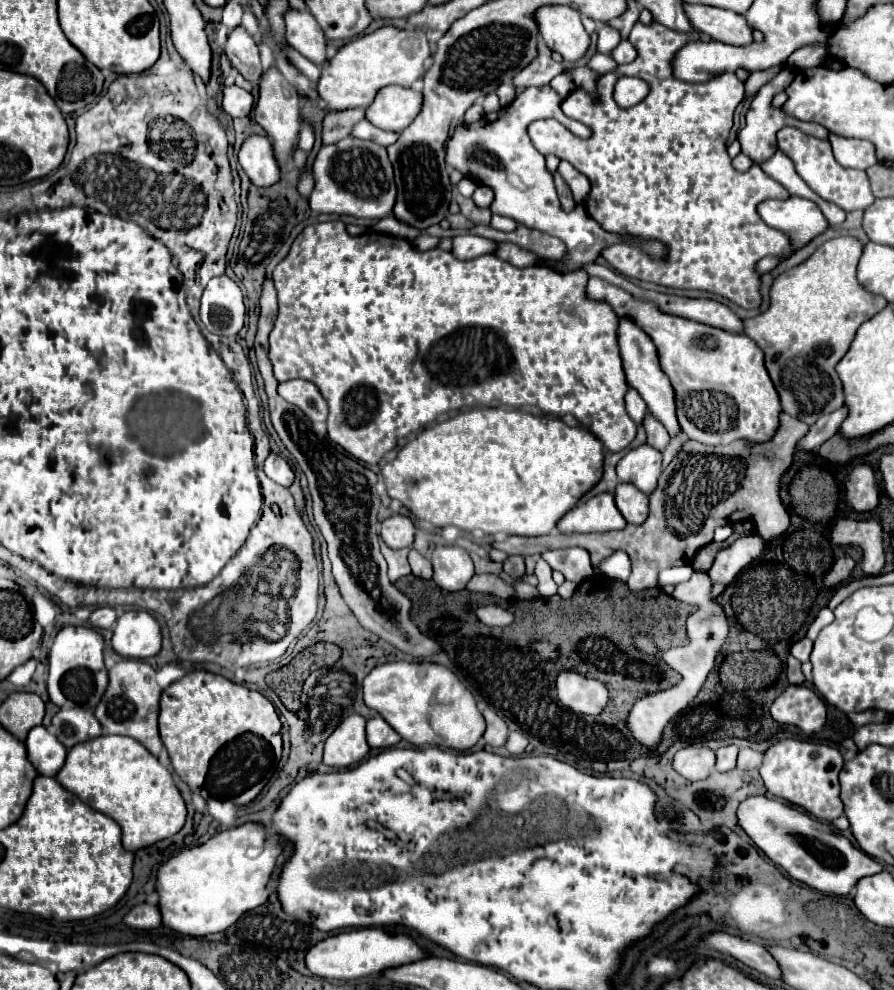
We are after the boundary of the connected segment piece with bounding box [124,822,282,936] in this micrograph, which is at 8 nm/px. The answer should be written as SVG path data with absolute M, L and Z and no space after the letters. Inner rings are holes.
M260 822L218 832L206 844L180 852L160 866L156 890L160 894L160 910L154 904L134 906L124 922L136 930L152 930L160 924L186 934L206 936L232 926L244 912L262 906L270 896L270 874L282 864L282 846L272 832Z

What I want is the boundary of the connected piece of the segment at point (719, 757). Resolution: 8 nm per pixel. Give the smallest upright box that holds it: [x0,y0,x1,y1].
[716,746,738,772]

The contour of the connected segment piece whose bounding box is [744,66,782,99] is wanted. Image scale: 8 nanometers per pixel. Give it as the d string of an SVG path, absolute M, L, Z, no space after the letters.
M778 66L778 68L772 68L772 70L762 70L751 73L745 82L744 99L754 96L758 90L764 84L772 80L772 76L776 76L776 72L780 72L780 70L782 70L782 66Z

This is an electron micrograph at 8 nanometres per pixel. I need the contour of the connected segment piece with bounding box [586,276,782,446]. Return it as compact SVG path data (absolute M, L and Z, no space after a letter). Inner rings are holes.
M596 276L588 278L586 296L608 302L618 316L636 322L656 342L662 370L670 376L676 390L678 422L690 440L708 446L734 440L762 444L776 434L782 404L764 366L764 352L748 336L728 334L714 326L666 314L650 300L634 298L630 292Z

